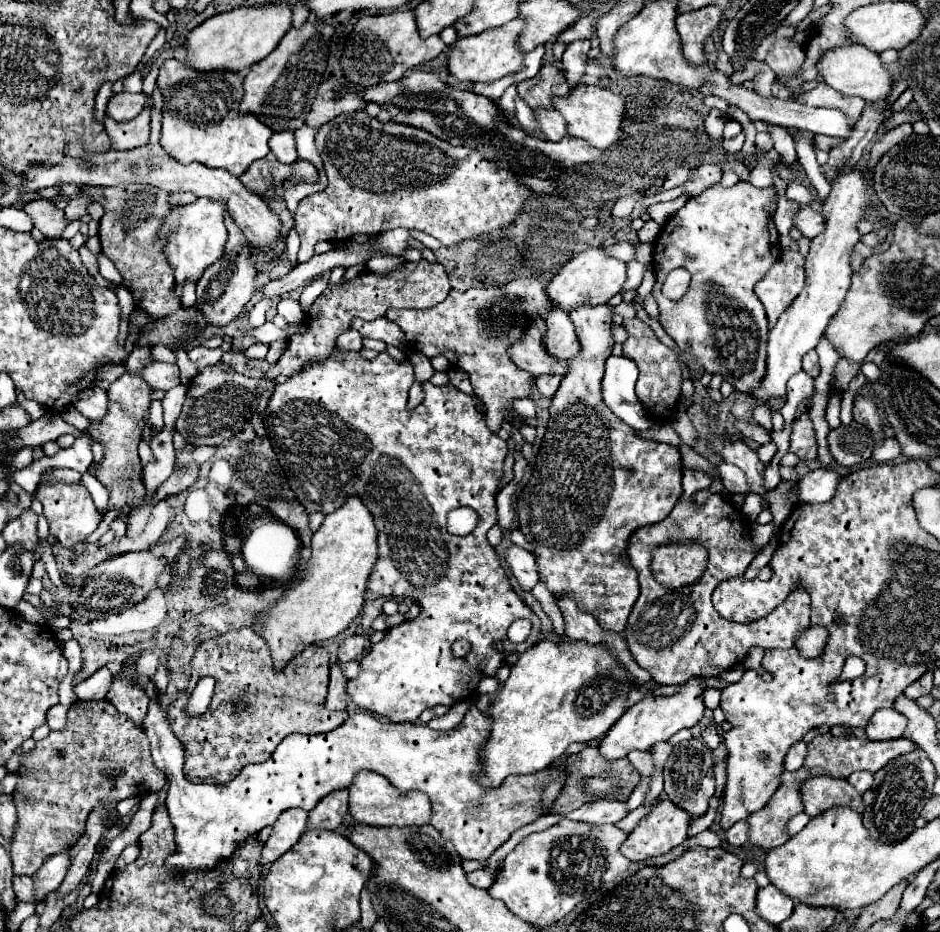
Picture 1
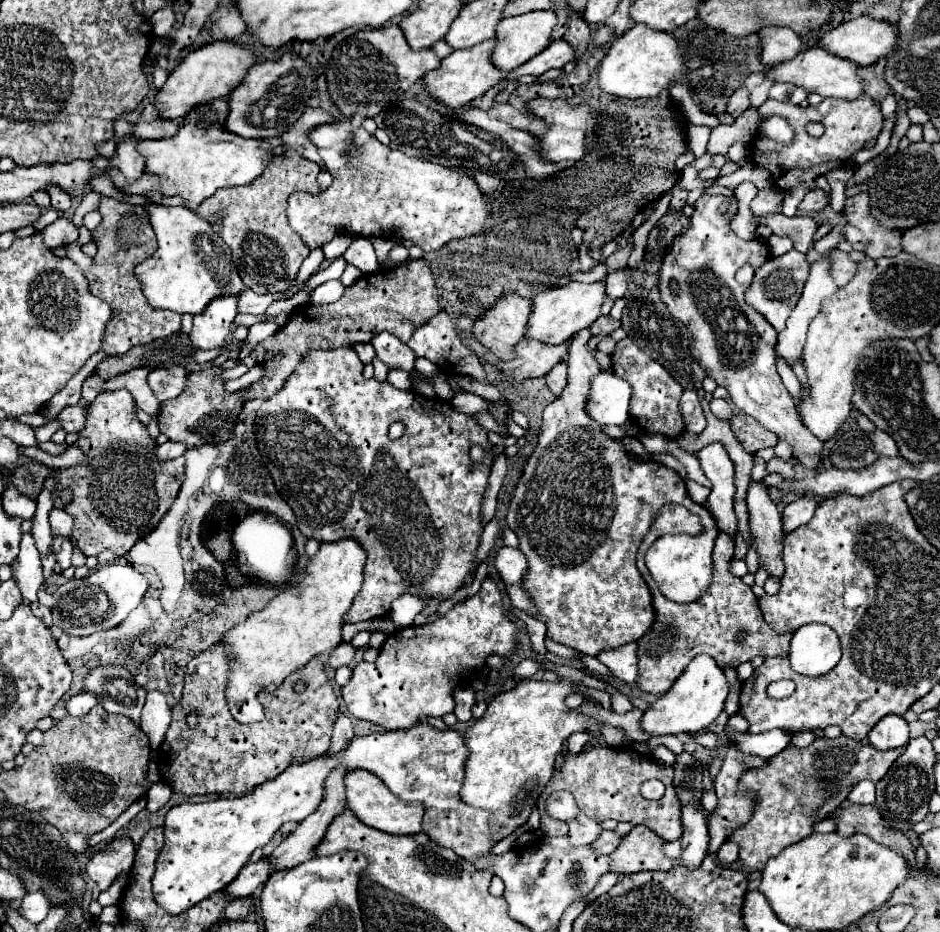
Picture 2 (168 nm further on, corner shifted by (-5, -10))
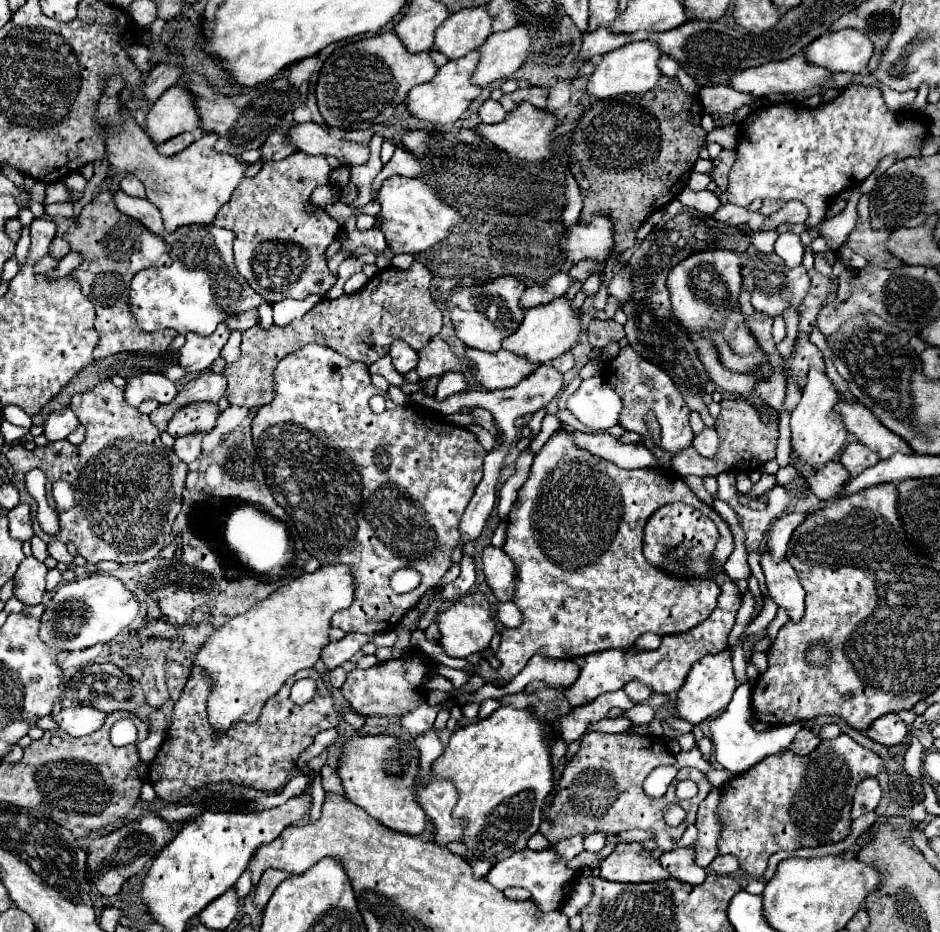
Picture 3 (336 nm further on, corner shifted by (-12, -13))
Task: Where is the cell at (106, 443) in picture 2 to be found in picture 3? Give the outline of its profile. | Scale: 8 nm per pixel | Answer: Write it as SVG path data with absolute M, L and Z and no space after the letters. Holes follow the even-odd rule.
M112 380L100 382L92 392L72 396L70 408L86 426L86 438L80 446L60 440L34 450L12 446L6 454L14 468L12 484L20 492L20 502L30 504L32 518L36 516L36 502L24 486L28 470L42 468L46 472L46 492L52 508L56 508L50 492L52 482L64 478L74 486L76 508L58 514L60 532L54 536L46 534L36 522L34 534L44 542L74 542L78 554L92 564L102 560L128 564L154 558L166 546L172 534L172 522L182 508L188 464L160 442L160 432L150 418L132 408L124 400L124 390L116 388Z

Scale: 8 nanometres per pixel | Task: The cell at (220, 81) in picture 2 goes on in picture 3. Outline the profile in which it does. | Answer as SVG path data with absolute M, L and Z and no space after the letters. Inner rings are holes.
M178 82L168 88L150 108L146 116L146 132L154 144L164 142L182 132L194 132L202 126L192 90Z

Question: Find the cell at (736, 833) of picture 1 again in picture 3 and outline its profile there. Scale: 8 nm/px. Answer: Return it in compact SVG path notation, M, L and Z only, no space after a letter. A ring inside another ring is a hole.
M732 854L716 856L714 862L710 864L710 870L716 872L716 874L730 874L730 872L736 872L736 870L738 870L738 858L732 856Z

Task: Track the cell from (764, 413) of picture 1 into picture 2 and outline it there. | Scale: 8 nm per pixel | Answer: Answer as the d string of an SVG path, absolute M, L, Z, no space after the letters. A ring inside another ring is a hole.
M735 413L729 419L729 425L731 425L737 441L743 445L743 449L747 453L757 453L763 447L775 447L779 441L775 433L769 433L753 417L749 417L745 413Z

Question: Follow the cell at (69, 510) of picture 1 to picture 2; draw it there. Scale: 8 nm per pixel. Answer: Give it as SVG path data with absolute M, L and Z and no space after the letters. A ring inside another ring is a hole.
M53 509L49 515L49 523L51 523L51 535L57 537L71 537L71 527L73 527L73 517L69 517L69 513L65 513L63 509Z

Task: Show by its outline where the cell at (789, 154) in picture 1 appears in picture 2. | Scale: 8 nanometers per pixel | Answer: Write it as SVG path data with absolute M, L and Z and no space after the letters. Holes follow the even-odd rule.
M771 117L771 119L759 119L759 129L765 131L767 137L773 137L779 143L789 143L791 141L791 127L787 125L785 119Z

